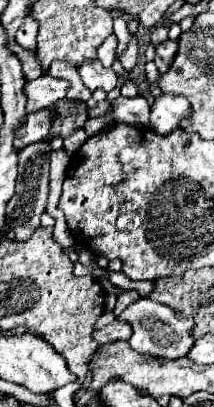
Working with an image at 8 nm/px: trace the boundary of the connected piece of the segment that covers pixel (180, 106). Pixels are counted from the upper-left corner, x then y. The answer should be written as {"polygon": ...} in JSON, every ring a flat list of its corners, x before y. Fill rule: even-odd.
{"polygon":[[162,95,154,101,150,111,150,129,154,129,160,135,172,133,180,127,182,119,188,119,192,115,192,109,184,97,178,95]]}

